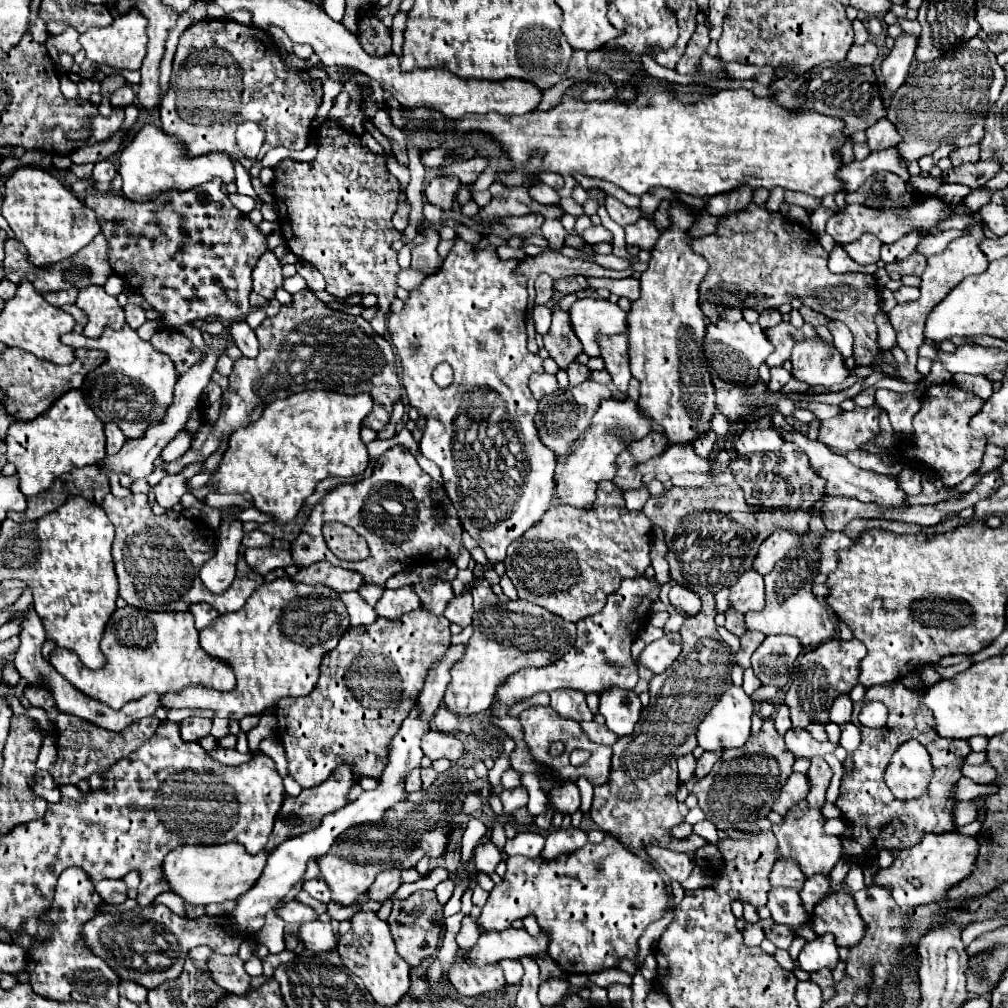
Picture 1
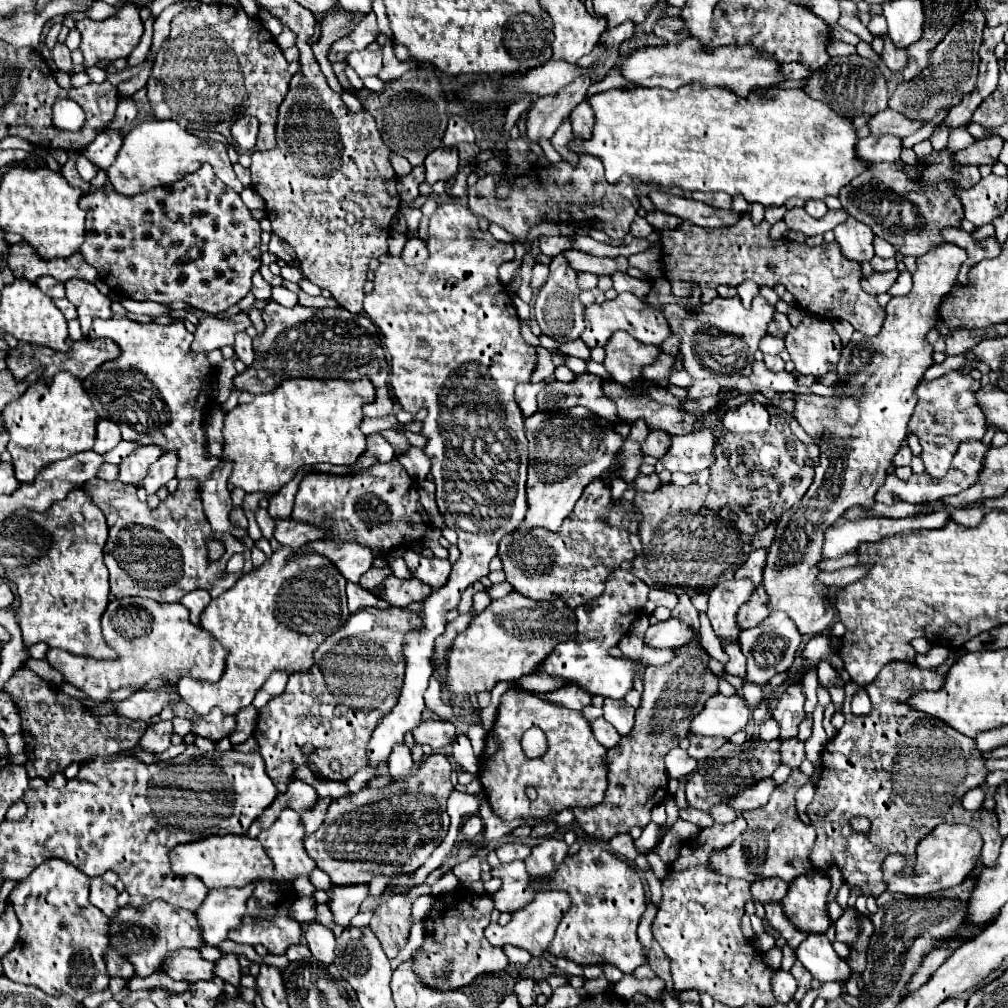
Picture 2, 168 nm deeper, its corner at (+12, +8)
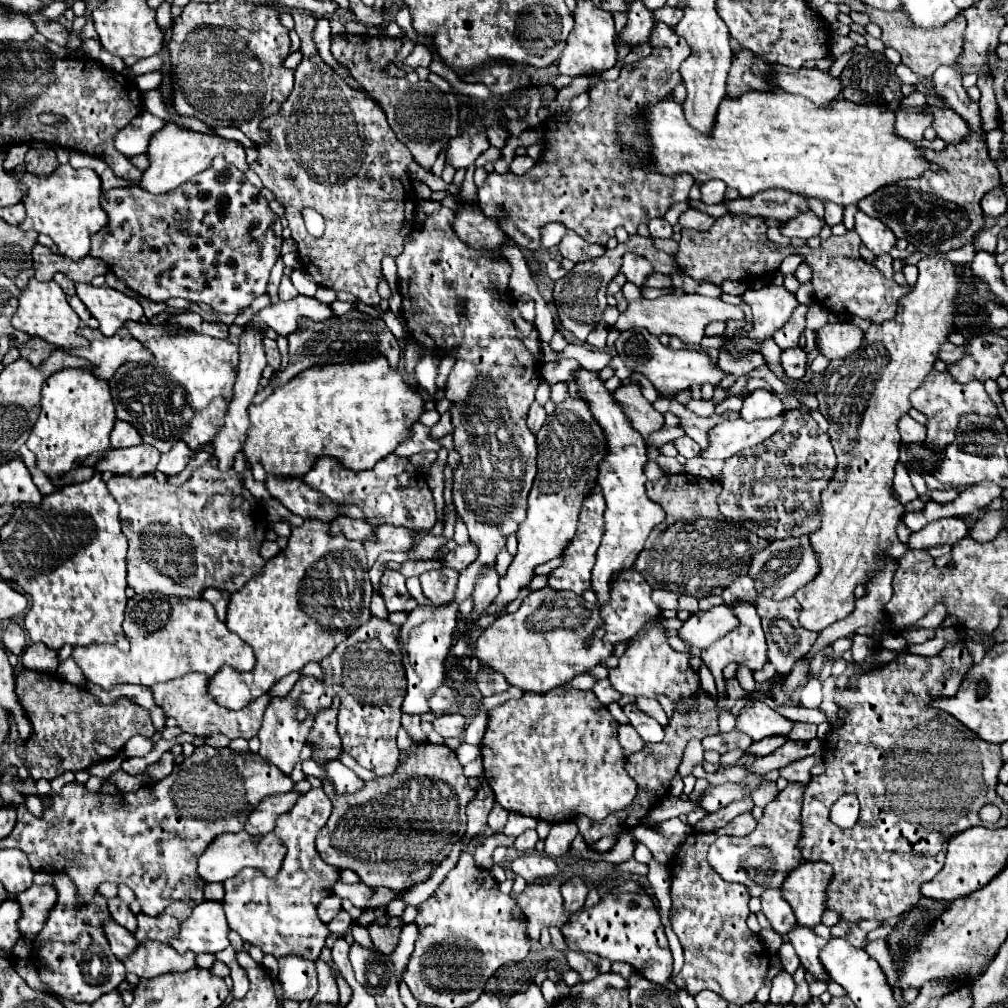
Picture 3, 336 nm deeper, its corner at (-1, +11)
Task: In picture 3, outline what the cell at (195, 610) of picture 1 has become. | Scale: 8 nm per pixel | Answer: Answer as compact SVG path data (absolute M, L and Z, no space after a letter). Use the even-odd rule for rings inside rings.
M206 589L202 593L202 597L214 605L214 609L218 613L218 619L224 621L226 619L226 609L228 609L228 603L230 603L230 593L222 591L222 589Z

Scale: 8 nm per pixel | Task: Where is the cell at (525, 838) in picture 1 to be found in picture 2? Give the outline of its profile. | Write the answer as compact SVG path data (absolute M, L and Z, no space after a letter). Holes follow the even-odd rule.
M507 842L507 844L501 844L497 850L497 856L501 862L511 862L511 860L523 860L529 856L531 848L521 844L521 842Z

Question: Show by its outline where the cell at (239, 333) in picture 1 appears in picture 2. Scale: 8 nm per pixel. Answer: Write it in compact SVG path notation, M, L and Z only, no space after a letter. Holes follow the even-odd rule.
M247 332L237 334L233 348L235 348L237 358L239 358L241 362L245 362L247 366L251 366L251 362L253 362L253 358L255 358L255 354L253 354L253 348L251 348L251 338L247 336Z

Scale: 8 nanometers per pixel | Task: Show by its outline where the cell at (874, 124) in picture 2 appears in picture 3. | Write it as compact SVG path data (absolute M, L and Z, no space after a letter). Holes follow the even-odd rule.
M932 107L932 117L934 117L932 127L938 131L938 137L942 137L948 145L962 143L970 135L968 123L950 109Z

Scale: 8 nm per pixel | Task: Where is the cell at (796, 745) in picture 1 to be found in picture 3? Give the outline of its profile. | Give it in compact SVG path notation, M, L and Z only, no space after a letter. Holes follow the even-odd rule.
M818 751L816 755L804 757L804 759L800 759L800 761L794 761L794 763L790 763L790 765L786 765L786 767L774 771L772 775L768 775L768 779L776 783L778 777L784 777L788 783L800 783L800 785L806 787L806 785L810 783L810 779L812 779L810 769L812 769L816 763L822 763L820 751Z

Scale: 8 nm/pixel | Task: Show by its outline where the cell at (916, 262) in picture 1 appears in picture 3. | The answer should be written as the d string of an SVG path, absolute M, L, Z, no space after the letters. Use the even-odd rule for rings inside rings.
M974 131L970 133L970 139L958 145L946 145L942 153L930 149L924 149L924 153L944 171L882 187L874 195L858 201L858 209L874 219L884 221L896 237L904 237L920 253L940 255L964 247L984 227L980 201L988 191L1000 187L1000 173L988 157L982 135L976 135Z

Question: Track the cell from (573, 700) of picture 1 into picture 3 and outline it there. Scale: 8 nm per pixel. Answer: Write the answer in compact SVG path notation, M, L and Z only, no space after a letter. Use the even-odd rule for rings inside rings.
M600 679L600 681L594 685L594 693L596 693L596 697L600 699L600 703L604 703L606 707L608 707L610 703L620 701L620 697L622 697L622 695L618 695L618 691L614 691L614 687L610 685L608 679Z

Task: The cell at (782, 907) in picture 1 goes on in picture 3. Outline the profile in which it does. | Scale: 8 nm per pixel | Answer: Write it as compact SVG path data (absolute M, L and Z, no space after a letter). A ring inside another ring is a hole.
M796 927L794 931L788 933L790 943L794 945L802 967L806 967L806 971L816 979L816 981L830 981L830 975L826 975L826 969L822 967L822 961L818 959L818 953L822 951L822 947L828 943L826 939L820 939L812 933L812 929L806 927Z

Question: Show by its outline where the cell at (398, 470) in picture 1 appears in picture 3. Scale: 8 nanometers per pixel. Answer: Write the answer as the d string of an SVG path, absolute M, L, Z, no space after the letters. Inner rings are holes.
M326 455L314 463L312 471L304 475L304 481L312 489L330 497L332 501L358 505L366 513L366 521L374 527L382 523L390 523L390 525L402 525L408 529L430 531L436 523L432 491L428 489L426 479L418 473L418 469L414 469L408 457L388 455L386 459L380 459L380 463L374 469L350 471L350 469L344 469L342 463Z

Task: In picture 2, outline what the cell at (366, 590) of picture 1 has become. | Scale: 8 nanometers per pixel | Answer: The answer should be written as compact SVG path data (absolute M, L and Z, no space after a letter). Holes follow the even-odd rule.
M369 568L369 570L361 576L359 584L363 584L367 590L375 590L375 586L379 586L379 584L383 582L383 578L385 578L385 576L389 576L389 574L391 574L391 570L389 570L389 568L383 568L383 570Z

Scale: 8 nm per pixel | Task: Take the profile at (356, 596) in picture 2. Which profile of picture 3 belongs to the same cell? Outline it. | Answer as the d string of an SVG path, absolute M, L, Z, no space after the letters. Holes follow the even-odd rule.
M386 569L380 581L380 591L386 601L386 607L390 613L394 611L412 611L418 607L416 599L406 589L406 577L394 569Z

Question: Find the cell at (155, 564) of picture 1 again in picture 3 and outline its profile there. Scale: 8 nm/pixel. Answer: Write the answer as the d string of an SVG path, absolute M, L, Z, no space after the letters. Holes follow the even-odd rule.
M212 457L208 463L192 471L192 477L184 485L158 483L156 477L140 475L132 479L128 475L114 475L108 481L112 497L120 505L120 523L128 539L128 587L140 593L164 593L176 597L198 599L204 589L216 587L230 593L238 591L250 577L262 571L264 559L258 549L266 535L266 513L262 505L246 489L242 477L230 469L226 473L218 471L218 461ZM226 531L230 537L222 539L218 533Z

